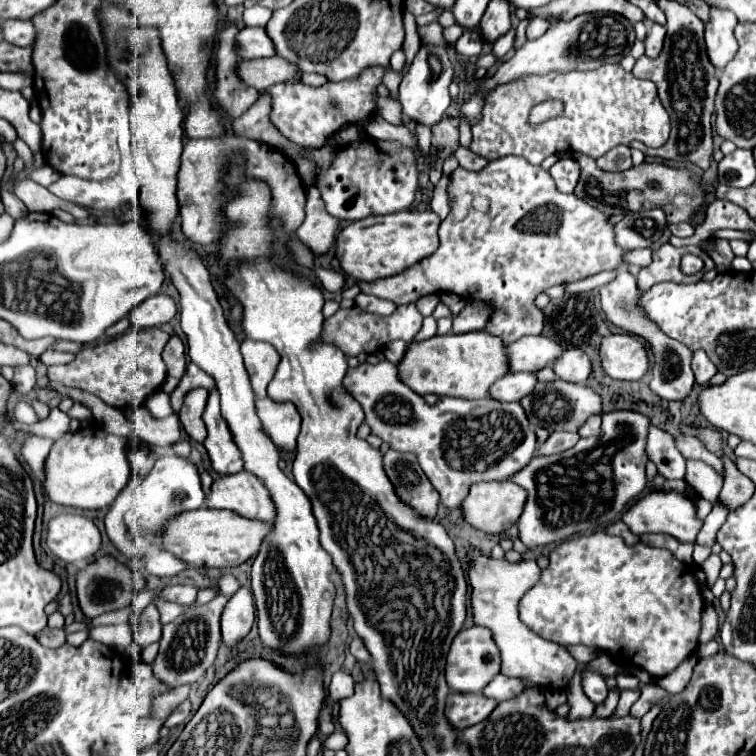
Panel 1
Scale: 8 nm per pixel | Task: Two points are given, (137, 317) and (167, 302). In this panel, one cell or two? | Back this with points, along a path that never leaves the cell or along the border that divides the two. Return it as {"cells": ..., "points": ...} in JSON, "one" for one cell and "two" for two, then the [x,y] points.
{"cells":"one","points":[[146,319]]}

